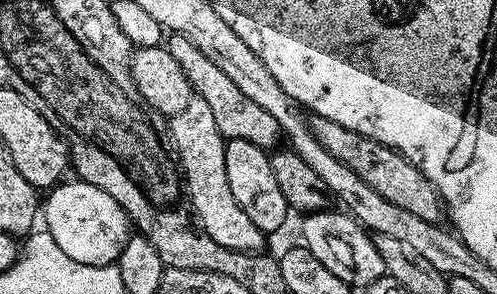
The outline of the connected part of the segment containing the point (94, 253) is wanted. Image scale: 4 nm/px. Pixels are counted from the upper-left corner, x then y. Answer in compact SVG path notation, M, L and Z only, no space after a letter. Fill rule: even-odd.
M82 181L75 183L60 182L50 188L51 195L41 207L41 219L45 222L45 229L73 257L73 261L81 261L85 265L105 265L115 263L125 249L127 240L133 234L133 224L127 213L97 185L89 185Z

